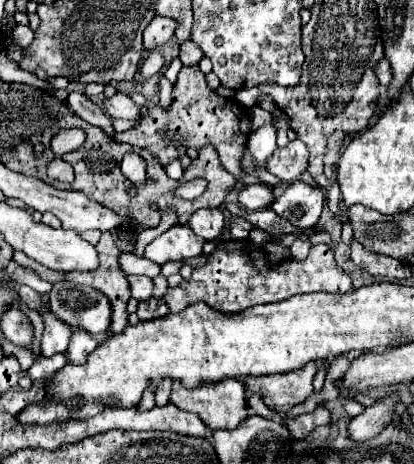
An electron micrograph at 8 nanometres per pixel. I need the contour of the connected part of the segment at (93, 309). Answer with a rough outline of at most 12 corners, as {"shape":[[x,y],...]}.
{"shape":[[56,282],[50,310],[70,328],[104,340],[110,302],[102,292]]}

